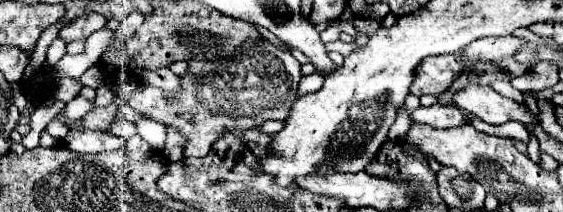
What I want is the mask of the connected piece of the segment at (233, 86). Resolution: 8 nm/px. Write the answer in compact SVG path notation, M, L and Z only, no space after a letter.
M256 38L240 42L232 54L234 58L226 56L190 64L190 72L180 78L180 90L176 92L138 88L128 104L146 118L178 128L186 136L184 156L206 156L216 138L224 130L234 128L238 118L256 118L256 124L270 118L286 120L298 100L298 80L302 78L300 62L290 54L288 46Z

